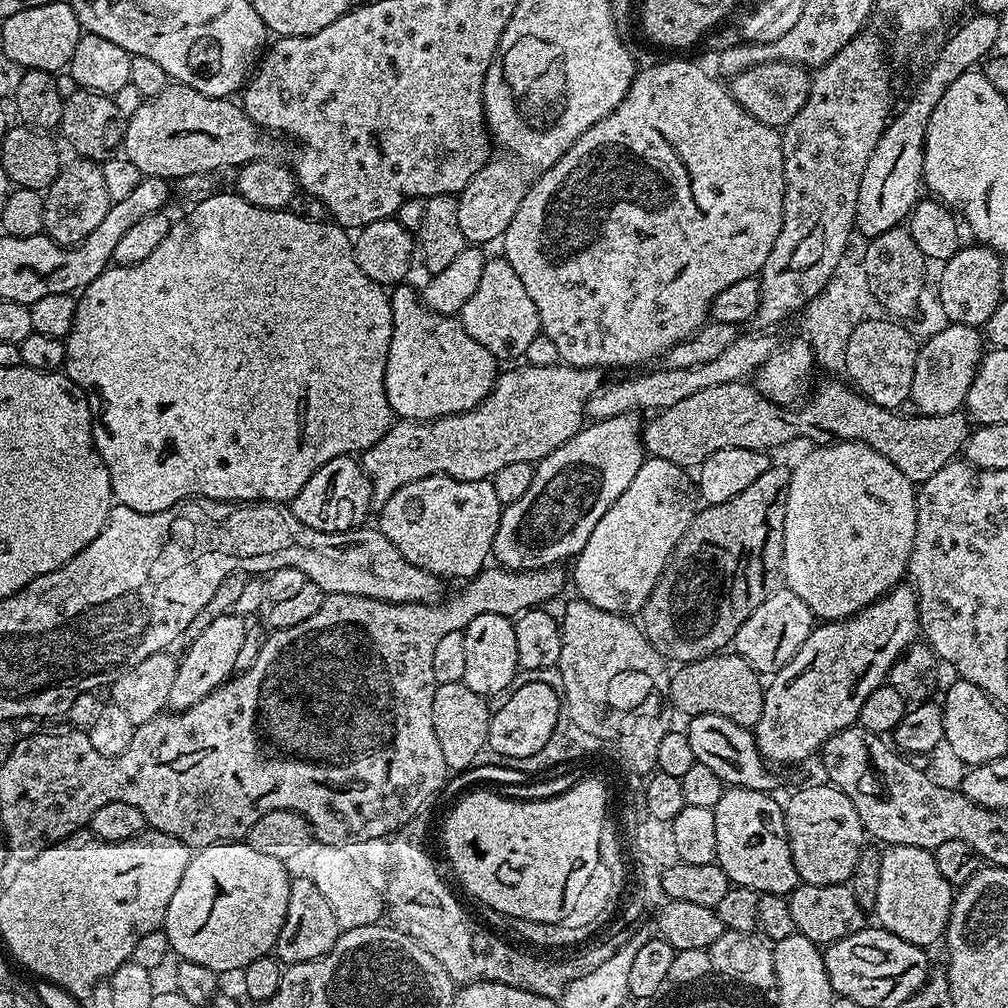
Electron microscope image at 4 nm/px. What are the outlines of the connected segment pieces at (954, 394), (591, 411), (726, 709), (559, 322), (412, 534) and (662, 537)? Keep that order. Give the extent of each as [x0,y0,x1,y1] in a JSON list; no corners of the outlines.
[[910,323,986,416],[587,334,774,421],[668,650,764,730],[502,60,784,370],[379,476,502,578],[570,459,698,614]]

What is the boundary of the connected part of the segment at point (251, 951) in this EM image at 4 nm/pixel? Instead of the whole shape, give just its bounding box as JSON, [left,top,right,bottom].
[162,842,292,974]

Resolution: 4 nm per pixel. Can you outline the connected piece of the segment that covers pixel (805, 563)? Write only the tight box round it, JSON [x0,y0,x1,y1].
[784,440,916,622]

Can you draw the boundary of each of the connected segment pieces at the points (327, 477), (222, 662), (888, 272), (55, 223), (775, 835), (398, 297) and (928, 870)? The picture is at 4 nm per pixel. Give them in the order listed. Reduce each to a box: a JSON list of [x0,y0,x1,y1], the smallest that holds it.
[[290,456,374,532],[167,614,248,712],[864,227,926,318],[43,159,113,246],[712,787,801,896],[384,282,496,420],[875,844,954,946]]

